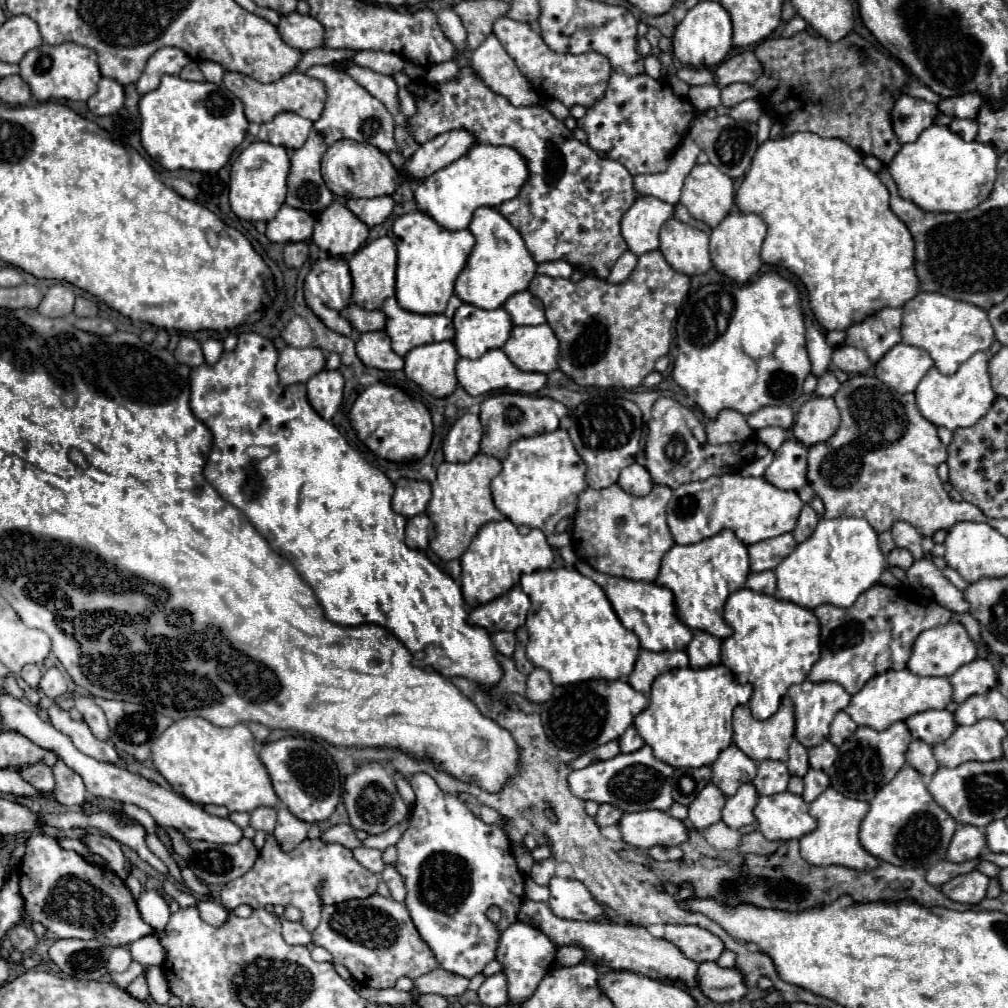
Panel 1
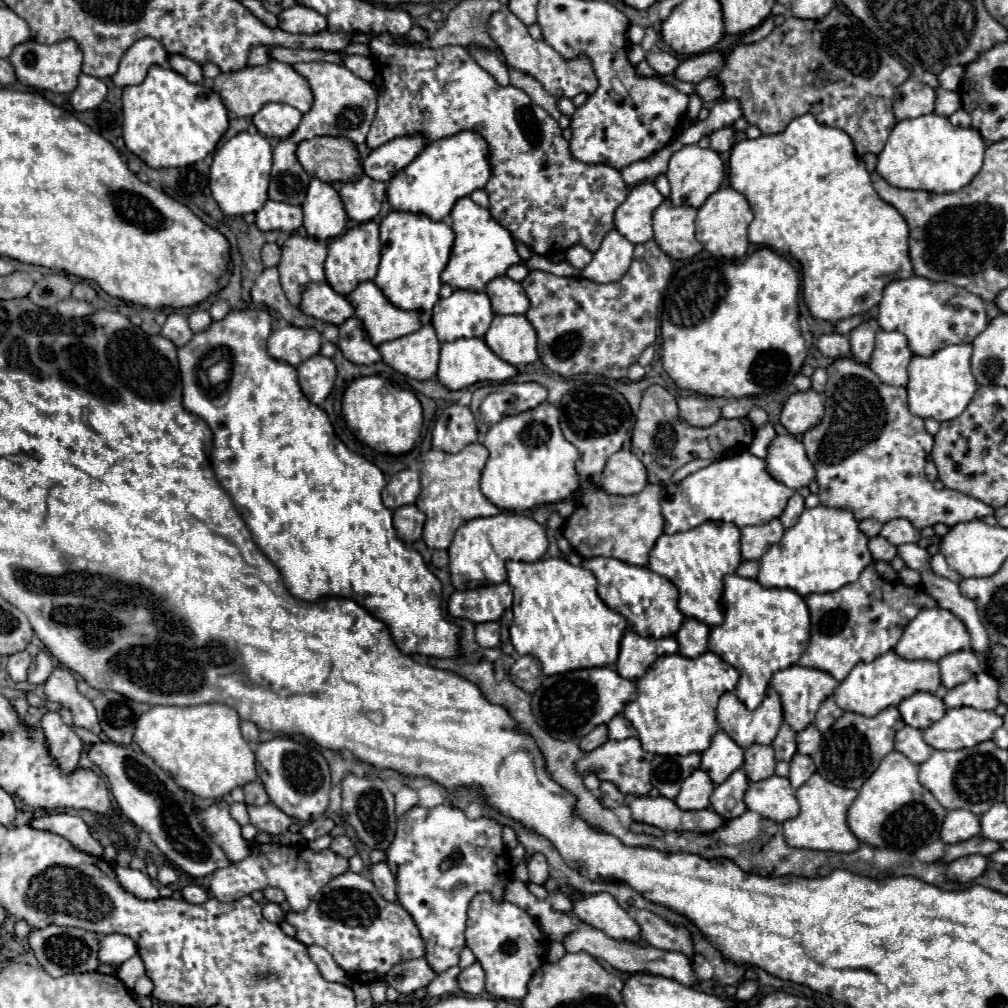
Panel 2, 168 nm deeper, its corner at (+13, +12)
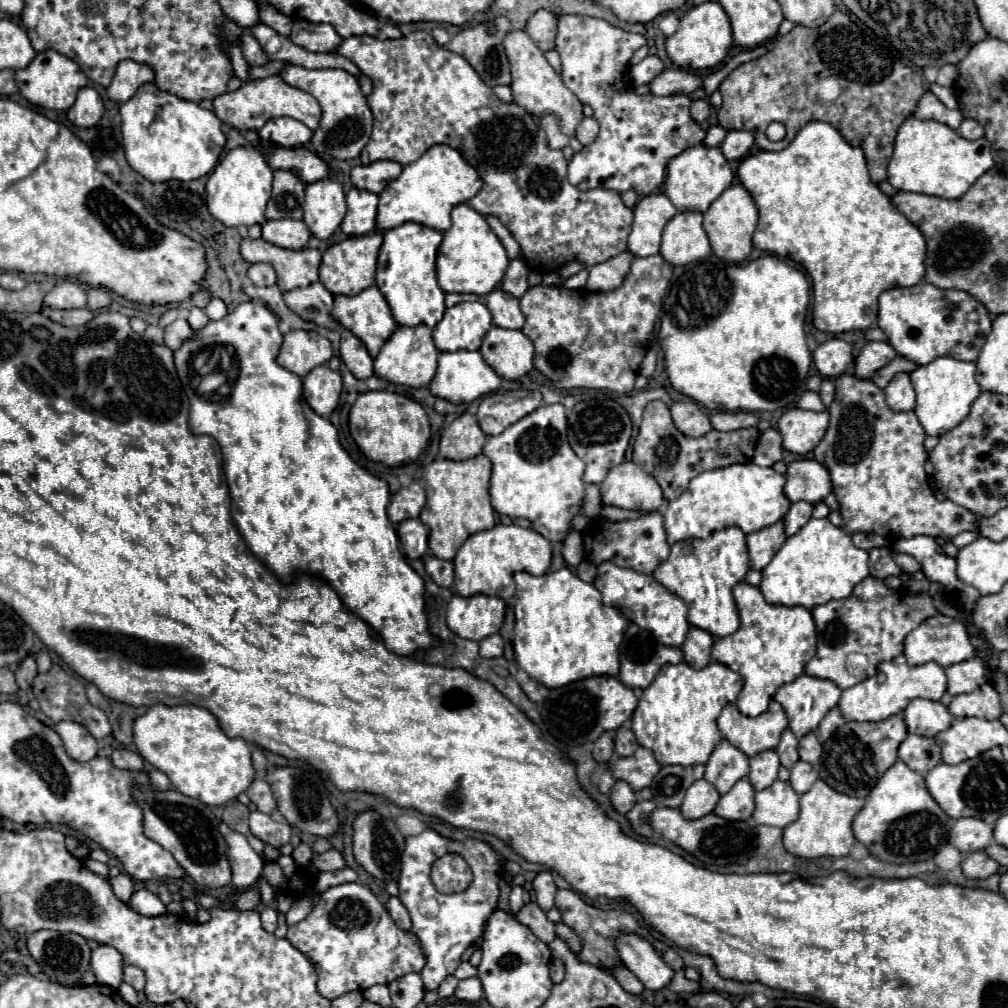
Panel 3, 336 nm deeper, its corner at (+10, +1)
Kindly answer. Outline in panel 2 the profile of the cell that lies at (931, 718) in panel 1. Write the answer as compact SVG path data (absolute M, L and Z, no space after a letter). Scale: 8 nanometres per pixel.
M916 692L910 698L902 700L898 706L904 722L912 728L928 728L930 724L934 724L936 720L940 720L946 714L946 706L944 702L930 694L930 692Z

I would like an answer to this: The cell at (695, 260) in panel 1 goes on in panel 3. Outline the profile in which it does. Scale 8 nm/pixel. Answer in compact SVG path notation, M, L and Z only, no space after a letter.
M699 211L677 213L663 229L661 257L671 265L689 265L711 253L709 237Z

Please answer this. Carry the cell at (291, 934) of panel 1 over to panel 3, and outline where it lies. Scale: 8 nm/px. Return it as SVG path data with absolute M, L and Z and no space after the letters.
M265 907L261 909L261 923L263 923L263 929L267 933L273 933L277 929L277 911L273 907Z

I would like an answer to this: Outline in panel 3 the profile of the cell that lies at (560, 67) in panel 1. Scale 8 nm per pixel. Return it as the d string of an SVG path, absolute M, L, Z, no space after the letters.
M511 31L507 33L503 41L507 59L511 63L511 91L513 91L513 101L517 105L523 105L529 113L535 117L545 117L545 115L555 115L559 119L559 129L567 137L575 137L575 127L583 119L583 103L571 93L561 77L553 71L553 67L547 63L545 53L531 41L531 37L525 31Z

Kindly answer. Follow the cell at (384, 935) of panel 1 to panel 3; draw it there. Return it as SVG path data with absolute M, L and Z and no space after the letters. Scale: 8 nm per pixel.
M341 883L323 891L313 911L301 923L289 927L287 941L313 963L317 989L327 999L349 991L365 991L377 983L387 985L395 977L419 973L425 967L417 937L401 931L371 889L361 883Z

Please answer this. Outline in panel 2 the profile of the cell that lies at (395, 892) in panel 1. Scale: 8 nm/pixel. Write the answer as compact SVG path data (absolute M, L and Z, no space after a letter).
M376 862L370 868L370 880L374 882L376 890L390 902L396 902L396 880L394 874L388 870L386 862Z

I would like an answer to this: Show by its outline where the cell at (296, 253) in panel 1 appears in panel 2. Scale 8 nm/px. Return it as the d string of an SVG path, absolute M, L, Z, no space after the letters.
M276 242L274 244L264 244L264 248L262 248L262 262L266 264L266 268L276 266L280 262L280 246Z

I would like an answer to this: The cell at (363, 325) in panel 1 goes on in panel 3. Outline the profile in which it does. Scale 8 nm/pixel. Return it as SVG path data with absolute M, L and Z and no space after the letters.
M311 283L309 287L287 291L283 293L283 301L291 311L295 311L305 321L329 329L339 327L339 323L331 317L333 295L321 283Z

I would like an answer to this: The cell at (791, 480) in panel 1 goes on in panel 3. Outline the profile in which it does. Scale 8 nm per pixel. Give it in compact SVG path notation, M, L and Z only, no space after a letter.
M799 459L789 463L785 479L785 495L791 501L807 501L817 505L833 491L829 471L813 459Z

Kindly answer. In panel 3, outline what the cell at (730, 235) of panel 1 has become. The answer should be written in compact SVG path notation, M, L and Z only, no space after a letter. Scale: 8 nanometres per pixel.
M741 183L727 187L713 201L713 205L703 213L703 229L709 235L713 253L717 257L733 261L733 263L745 261L751 253L751 235L757 227L757 219L759 219L759 211L757 211L757 205L755 205L753 197L749 195L749 191Z

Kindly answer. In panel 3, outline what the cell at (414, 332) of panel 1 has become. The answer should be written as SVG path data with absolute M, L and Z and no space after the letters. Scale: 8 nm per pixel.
M375 285L367 287L363 293L355 295L355 297L335 297L331 315L335 317L335 321L341 327L349 329L351 333L355 333L355 337L359 337L365 343L365 347L371 353L371 357L375 357L379 353L379 349L383 347L383 343L391 337L391 333L397 327L391 311L389 311L389 305L387 305L385 297L381 295L381 291Z

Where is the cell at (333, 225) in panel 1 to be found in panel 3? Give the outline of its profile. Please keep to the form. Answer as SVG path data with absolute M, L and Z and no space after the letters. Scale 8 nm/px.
M321 179L305 185L305 225L317 239L329 239L341 225L347 203L343 187L333 179Z

